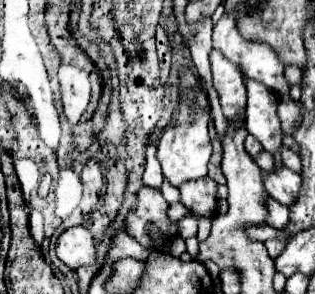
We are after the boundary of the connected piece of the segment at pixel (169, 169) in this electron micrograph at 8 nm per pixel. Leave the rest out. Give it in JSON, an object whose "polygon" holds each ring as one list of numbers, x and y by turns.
{"polygon":[[180,67,178,73,180,73,180,91,178,91,180,119,176,119,166,127,166,133,158,143,158,159,160,159,163,175,168,177,168,181,174,187,178,187,182,181,206,177,206,165,212,155,212,145,208,137,208,123,212,119,208,93,204,91,202,79,194,69]]}

